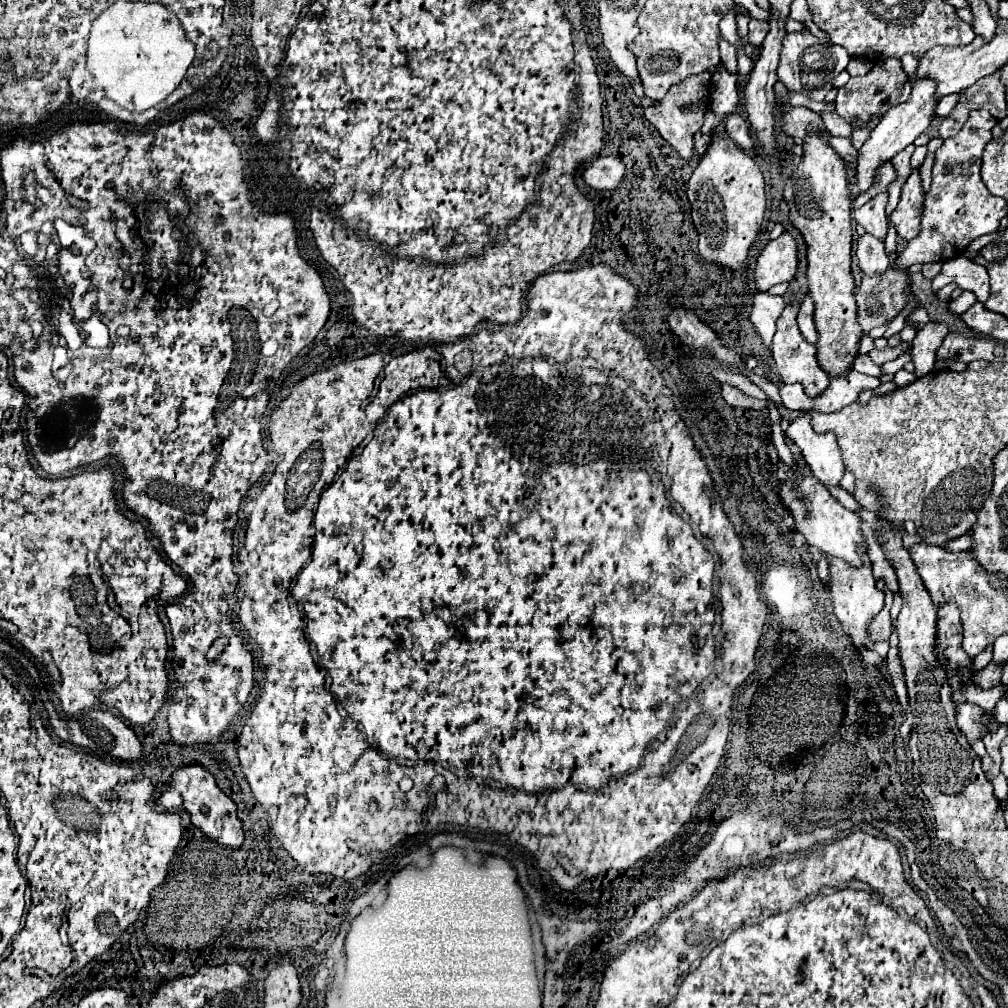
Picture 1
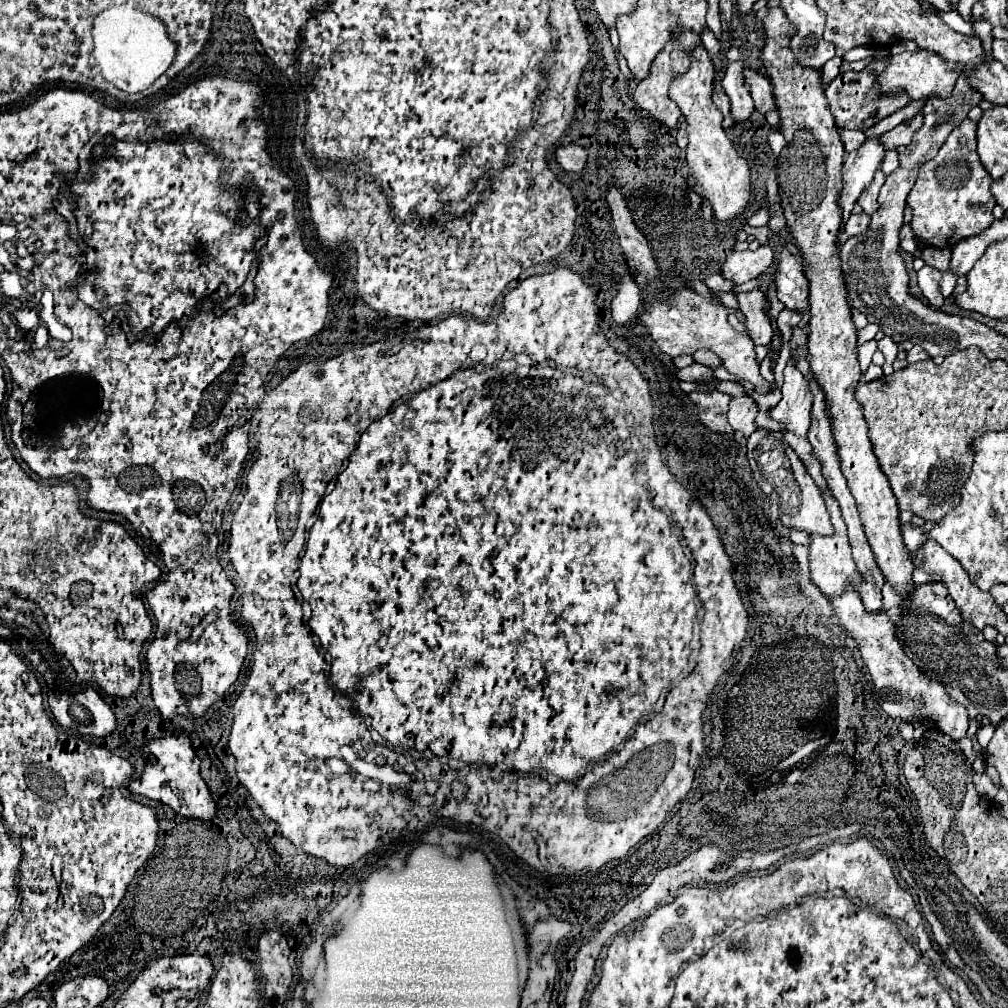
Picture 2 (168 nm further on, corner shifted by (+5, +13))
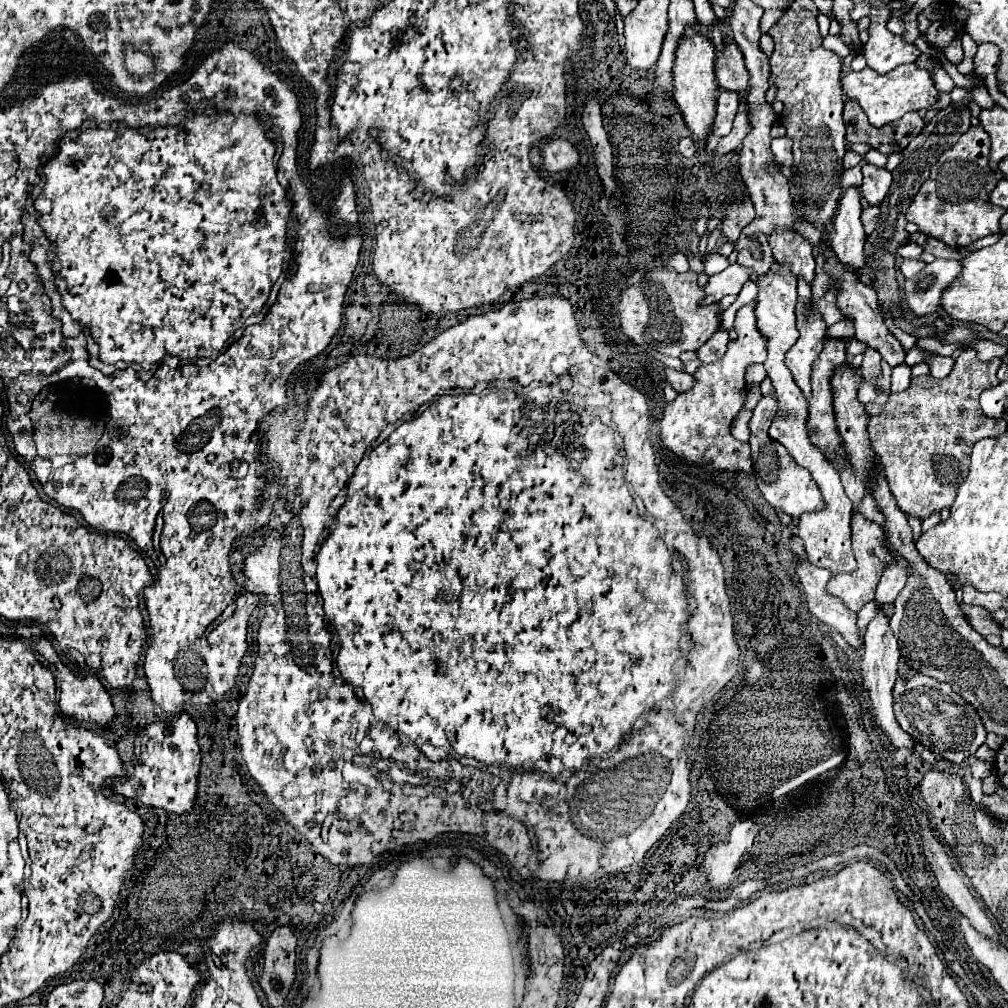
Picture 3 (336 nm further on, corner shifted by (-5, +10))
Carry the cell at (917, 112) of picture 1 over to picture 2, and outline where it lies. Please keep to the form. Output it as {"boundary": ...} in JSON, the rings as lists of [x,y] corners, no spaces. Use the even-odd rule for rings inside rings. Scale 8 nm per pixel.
{"boundary":[[[873,135],[867,137],[865,143],[845,155],[843,163],[843,193],[841,193],[841,207],[843,207],[843,221],[851,215],[853,205],[857,203],[857,197],[861,191],[873,181],[875,173],[881,169],[883,157],[885,157],[885,147],[879,141],[881,137]]]}

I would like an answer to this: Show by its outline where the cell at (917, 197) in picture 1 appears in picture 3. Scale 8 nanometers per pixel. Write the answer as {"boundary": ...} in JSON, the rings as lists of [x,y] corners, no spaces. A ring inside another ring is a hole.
{"boundary":[[[911,241],[907,245],[899,248],[896,251],[895,255],[906,258],[906,259],[918,260],[919,256],[921,256],[922,252],[923,252],[923,248],[920,245]]]}

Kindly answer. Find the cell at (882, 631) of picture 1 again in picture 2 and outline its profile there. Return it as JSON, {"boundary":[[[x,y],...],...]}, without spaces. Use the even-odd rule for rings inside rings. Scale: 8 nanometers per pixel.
{"boundary":[[[847,591],[841,597],[831,599],[833,613],[839,617],[841,625],[857,639],[861,655],[867,663],[867,669],[873,677],[875,689],[879,693],[879,703],[883,711],[889,717],[897,717],[903,721],[933,721],[937,727],[941,727],[943,733],[951,735],[953,739],[963,739],[969,727],[969,717],[967,709],[959,705],[955,699],[951,699],[945,691],[945,687],[929,677],[923,677],[917,669],[917,665],[905,655],[903,643],[897,637],[895,623],[889,619],[889,615],[881,611],[867,611],[859,599],[857,591]],[[923,697],[923,699],[921,699]]]}

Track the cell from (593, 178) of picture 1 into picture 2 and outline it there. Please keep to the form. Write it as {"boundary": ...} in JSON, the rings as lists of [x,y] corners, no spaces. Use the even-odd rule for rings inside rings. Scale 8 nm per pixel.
{"boundary":[[[563,145],[555,151],[559,165],[569,173],[583,173],[587,167],[587,149],[579,145]]]}

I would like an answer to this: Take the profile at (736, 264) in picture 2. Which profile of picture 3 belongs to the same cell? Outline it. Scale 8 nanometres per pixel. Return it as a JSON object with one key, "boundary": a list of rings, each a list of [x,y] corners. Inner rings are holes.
{"boundary":[[[731,264],[723,272],[719,272],[715,276],[709,276],[709,282],[703,288],[705,296],[701,300],[701,306],[717,304],[727,294],[737,296],[739,290],[741,290],[741,286],[747,282],[747,278],[749,278],[751,272],[753,270],[749,270],[749,268],[743,268],[739,264]]]}

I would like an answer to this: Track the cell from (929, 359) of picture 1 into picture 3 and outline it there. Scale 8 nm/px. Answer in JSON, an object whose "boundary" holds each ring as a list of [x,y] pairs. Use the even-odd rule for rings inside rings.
{"boundary":[[[933,354],[931,358],[929,358],[929,368],[931,368],[931,374],[935,376],[935,378],[945,378],[949,372],[951,372],[951,368],[953,368],[953,364],[955,364],[955,360],[953,358],[943,358],[943,356],[937,356],[937,354]]]}

